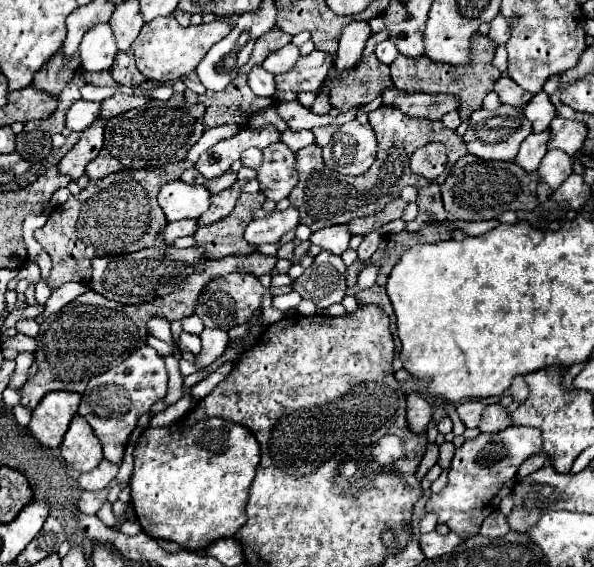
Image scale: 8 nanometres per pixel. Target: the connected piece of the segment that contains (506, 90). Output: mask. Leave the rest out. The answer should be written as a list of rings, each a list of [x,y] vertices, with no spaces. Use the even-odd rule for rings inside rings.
[[[500,77],[494,85],[494,91],[498,93],[502,103],[516,105],[516,107],[524,107],[532,99],[532,93],[526,93],[524,89],[518,89],[518,85],[510,77]]]

